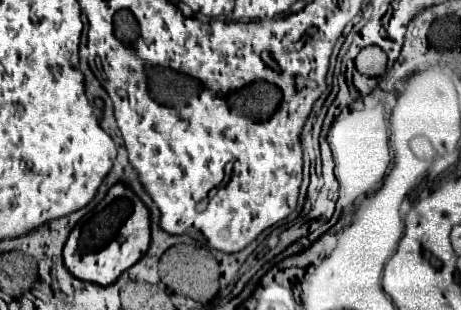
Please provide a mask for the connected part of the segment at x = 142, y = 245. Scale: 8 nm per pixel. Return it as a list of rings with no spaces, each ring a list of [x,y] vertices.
[[[113,186],[105,200],[101,200],[93,212],[85,214],[69,232],[63,246],[63,264],[77,280],[111,286],[147,252],[149,238],[149,210],[127,186]]]

